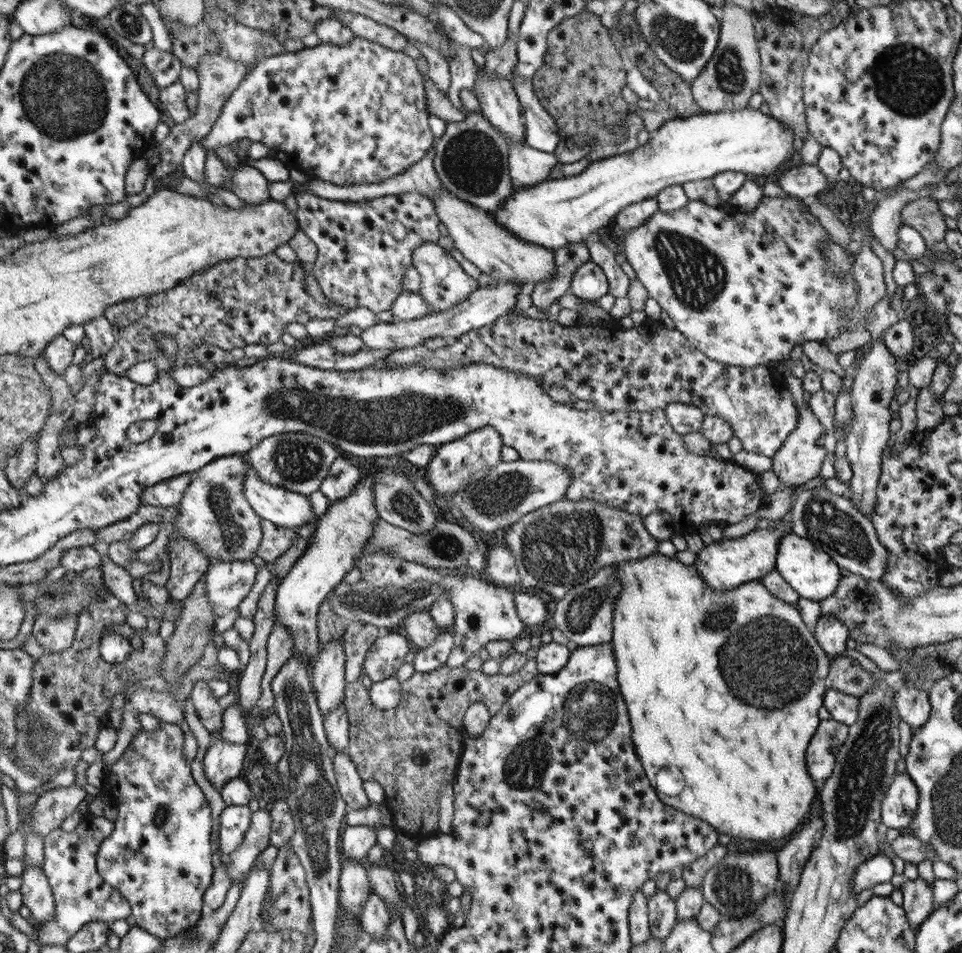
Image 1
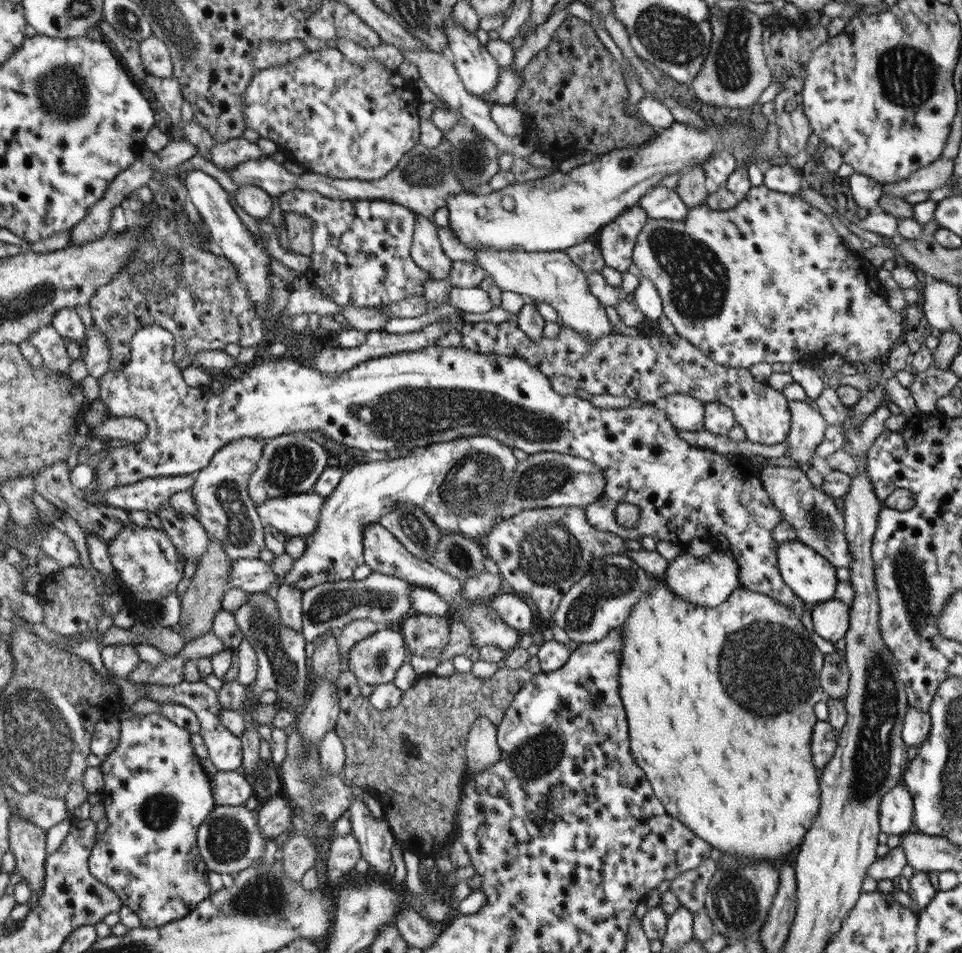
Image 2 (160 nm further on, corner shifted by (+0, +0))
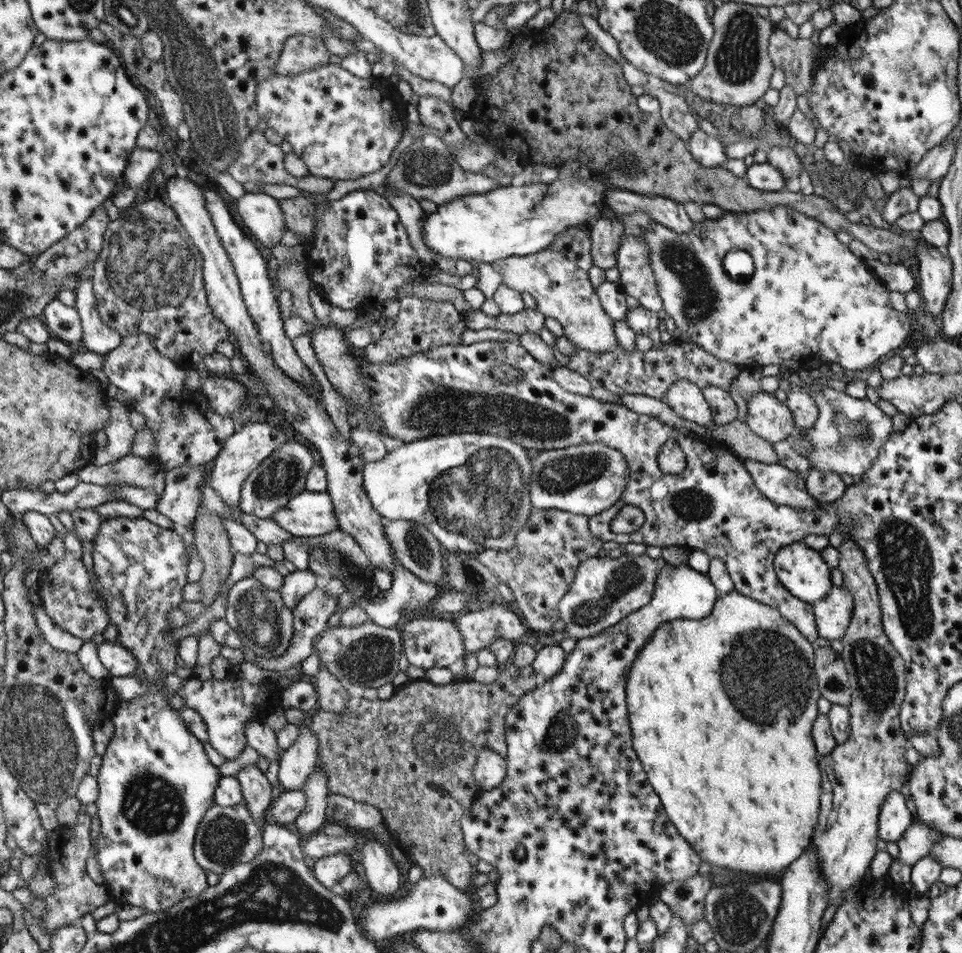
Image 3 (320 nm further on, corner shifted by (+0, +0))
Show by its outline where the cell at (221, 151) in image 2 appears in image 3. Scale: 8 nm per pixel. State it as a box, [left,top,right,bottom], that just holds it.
[228,130,303,189]

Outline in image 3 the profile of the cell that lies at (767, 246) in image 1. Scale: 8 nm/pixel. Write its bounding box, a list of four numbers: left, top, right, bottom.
[642,205,913,371]

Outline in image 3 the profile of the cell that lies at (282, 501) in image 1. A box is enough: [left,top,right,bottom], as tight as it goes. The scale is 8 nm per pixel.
[274,491,338,536]

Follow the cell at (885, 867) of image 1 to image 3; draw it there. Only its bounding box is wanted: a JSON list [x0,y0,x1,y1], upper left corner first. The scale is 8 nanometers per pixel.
[896,816,943,866]

